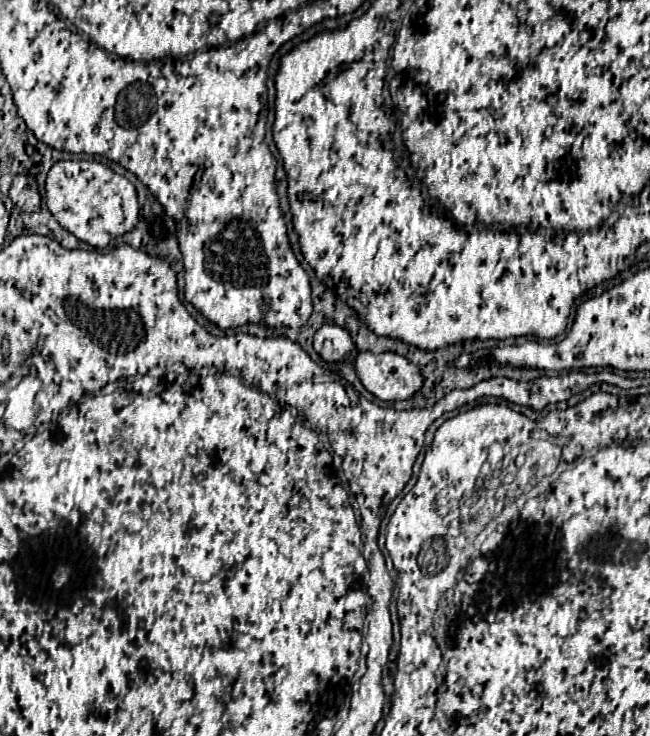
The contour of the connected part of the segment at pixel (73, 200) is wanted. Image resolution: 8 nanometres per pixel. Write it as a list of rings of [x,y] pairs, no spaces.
[[[94,160],[54,164],[46,178],[46,204],[62,228],[94,248],[106,248],[116,236],[132,232],[140,218],[134,184]]]

